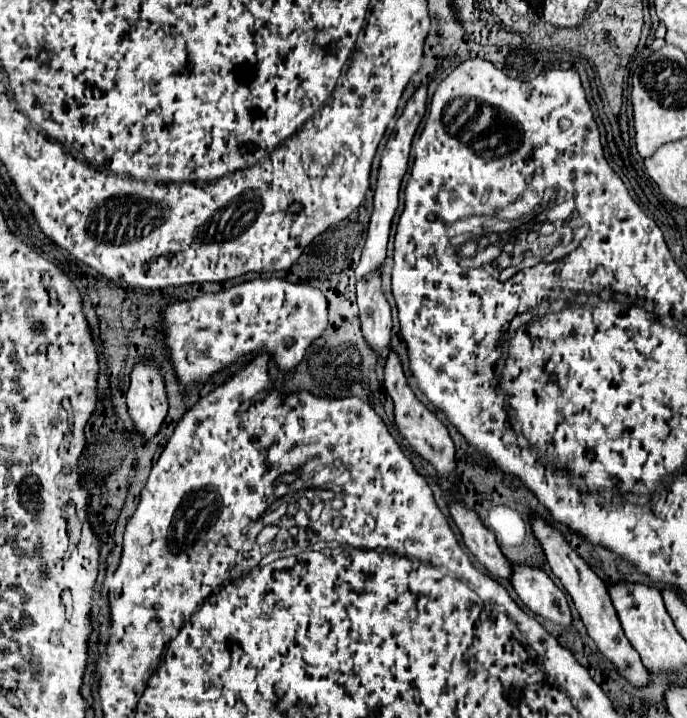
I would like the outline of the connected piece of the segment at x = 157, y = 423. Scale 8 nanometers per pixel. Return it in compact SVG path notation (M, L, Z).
M137 364L131 372L127 406L137 434L143 438L143 444L149 444L161 430L167 416L165 384L153 364Z

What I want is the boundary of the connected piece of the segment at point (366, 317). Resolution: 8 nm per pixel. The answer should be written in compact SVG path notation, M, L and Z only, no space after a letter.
M381 272L357 284L361 332L369 348L385 362L391 354L391 306L381 292Z

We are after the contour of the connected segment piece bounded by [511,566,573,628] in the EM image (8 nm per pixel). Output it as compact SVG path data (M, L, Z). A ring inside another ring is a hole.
M515 566L511 584L533 614L539 614L563 628L571 628L573 618L567 598L541 568Z

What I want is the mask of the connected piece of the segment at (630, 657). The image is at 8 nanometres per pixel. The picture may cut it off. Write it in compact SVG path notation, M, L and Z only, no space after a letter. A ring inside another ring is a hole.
M533 520L533 532L545 550L545 556L547 556L547 562L549 562L553 574L561 580L563 588L573 598L573 604L575 604L575 608L577 608L577 612L579 612L579 616L587 628L587 634L593 638L593 642L601 650L601 654L605 654L605 658L609 658L613 662L617 672L633 688L647 688L649 686L649 670L643 666L637 650L627 640L623 626L619 622L619 616L617 616L613 602L609 598L605 582L587 566L587 562L581 556L577 556L577 552L561 538L561 534L555 532L551 526L547 526L543 520Z

